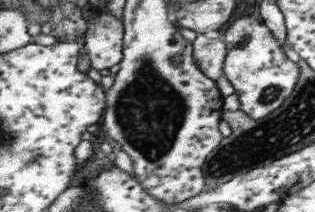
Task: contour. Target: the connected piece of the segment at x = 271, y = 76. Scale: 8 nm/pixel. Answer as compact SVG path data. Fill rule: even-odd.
M253 16L237 18L223 34L227 51L221 73L234 87L240 110L252 121L263 119L294 90L299 69L283 54L282 47L271 32Z

